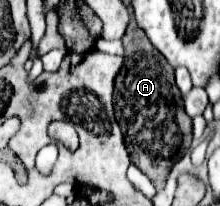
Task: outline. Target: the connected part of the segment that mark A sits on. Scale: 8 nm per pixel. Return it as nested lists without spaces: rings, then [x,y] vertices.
[[[129,26],[127,34],[131,36],[125,40],[125,62],[115,78],[113,90],[115,120],[121,126],[133,164],[153,180],[155,188],[163,188],[173,162],[177,162],[191,144],[191,118],[183,110],[181,92],[169,62],[145,40],[145,34],[137,26]]]

